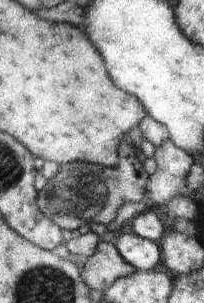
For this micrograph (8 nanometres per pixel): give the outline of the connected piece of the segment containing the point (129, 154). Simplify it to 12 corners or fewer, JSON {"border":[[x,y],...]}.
{"border":[[122,140],[115,168],[60,166],[37,197],[61,229],[108,227],[149,174]]}

